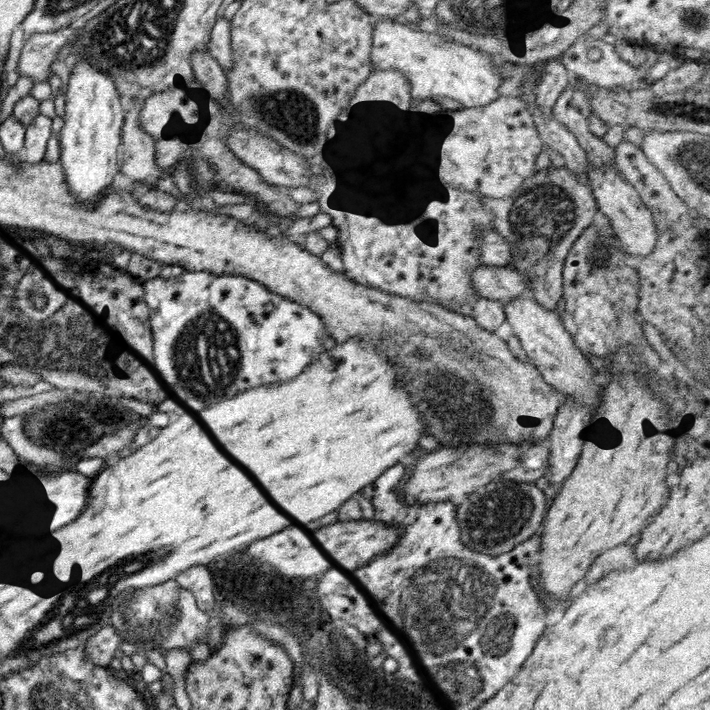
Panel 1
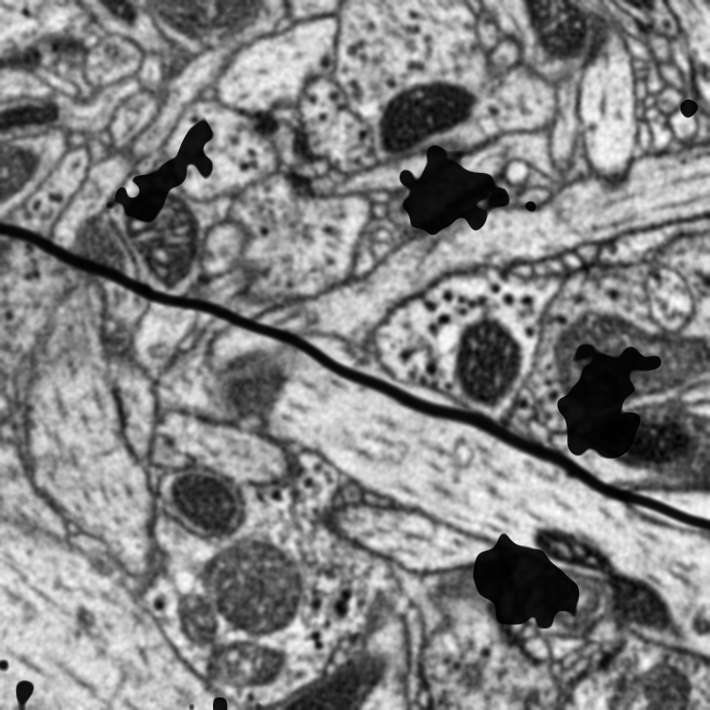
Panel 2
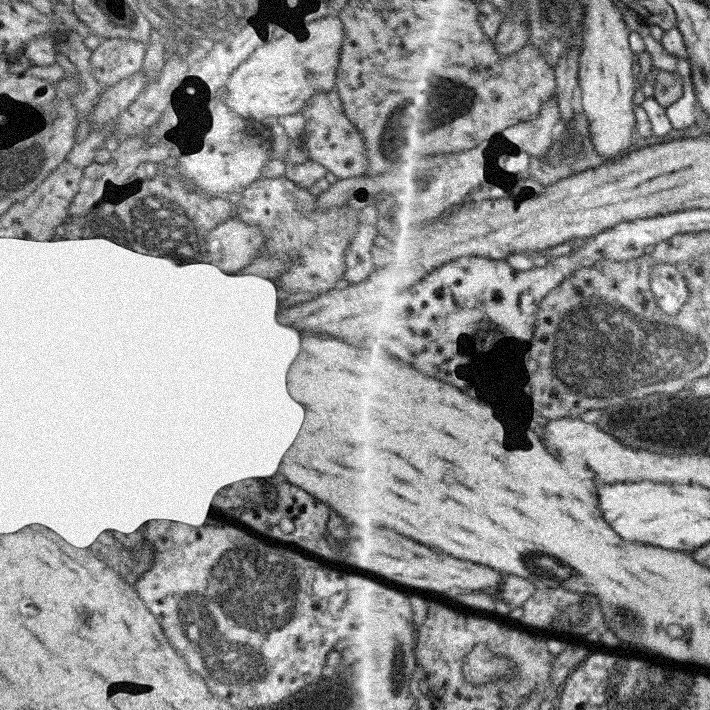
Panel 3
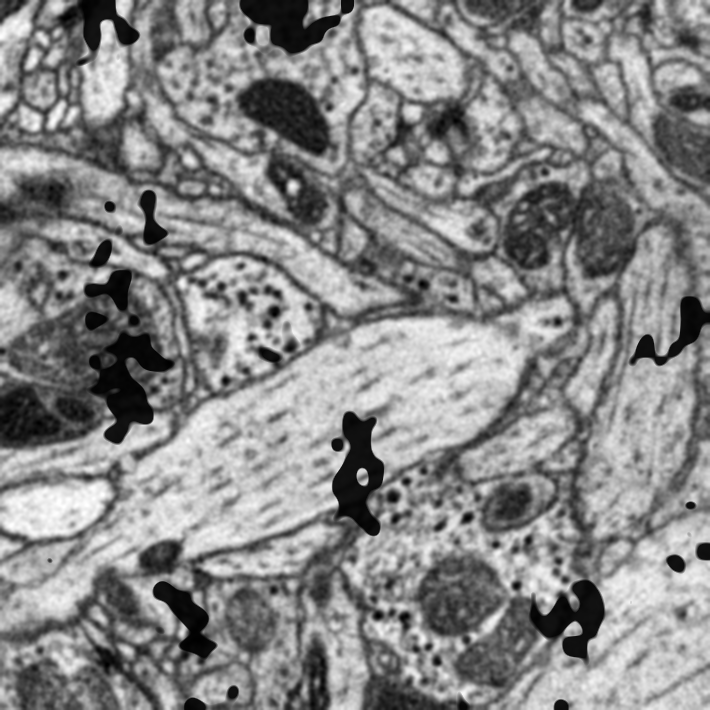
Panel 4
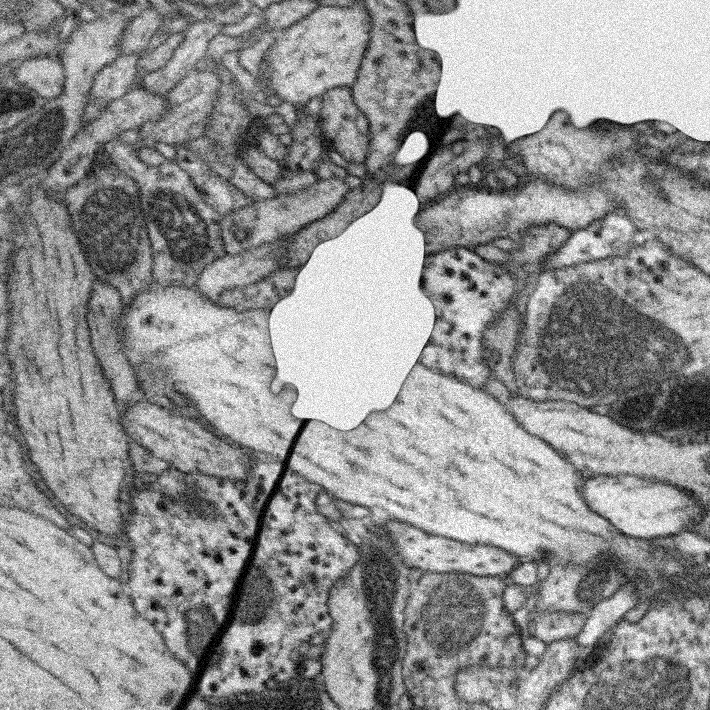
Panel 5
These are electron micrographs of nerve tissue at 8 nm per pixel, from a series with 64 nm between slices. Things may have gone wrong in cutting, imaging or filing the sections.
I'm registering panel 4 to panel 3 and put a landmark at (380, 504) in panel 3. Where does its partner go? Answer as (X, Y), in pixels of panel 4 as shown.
(321, 496)

